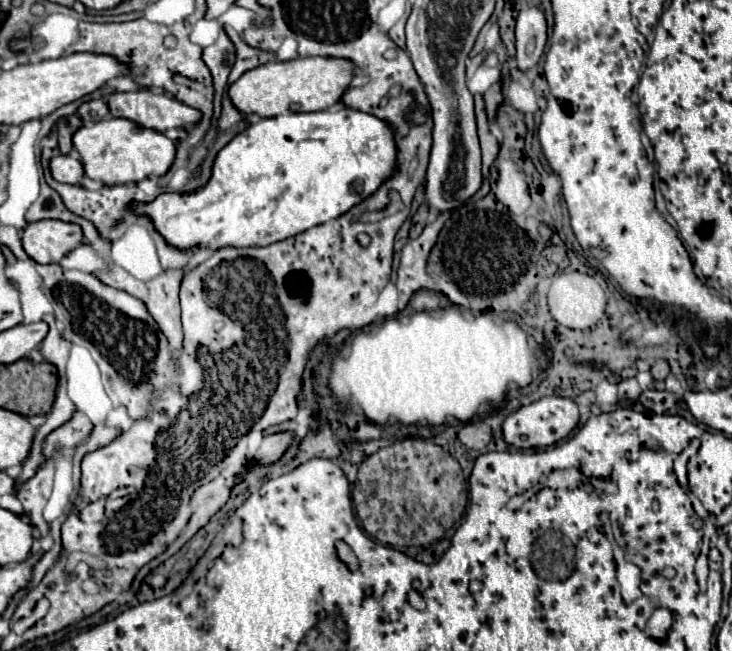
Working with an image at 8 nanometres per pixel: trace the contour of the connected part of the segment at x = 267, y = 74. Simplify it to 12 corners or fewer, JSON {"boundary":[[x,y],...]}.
{"boundary":[[296,58],[244,72],[228,96],[246,116],[338,104],[352,62]]}

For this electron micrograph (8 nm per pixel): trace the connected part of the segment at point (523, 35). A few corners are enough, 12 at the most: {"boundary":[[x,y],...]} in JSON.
{"boundary":[[538,6],[516,18],[516,66],[528,72],[546,46]]}

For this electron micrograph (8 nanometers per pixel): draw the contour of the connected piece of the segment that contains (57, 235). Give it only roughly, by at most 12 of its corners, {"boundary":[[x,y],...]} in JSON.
{"boundary":[[38,220],[22,230],[22,248],[38,264],[80,246],[80,226]]}

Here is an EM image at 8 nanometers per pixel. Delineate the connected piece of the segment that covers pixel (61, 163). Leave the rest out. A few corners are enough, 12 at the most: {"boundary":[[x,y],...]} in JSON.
{"boundary":[[72,154],[50,158],[52,178],[66,184],[80,184],[84,170]]}

